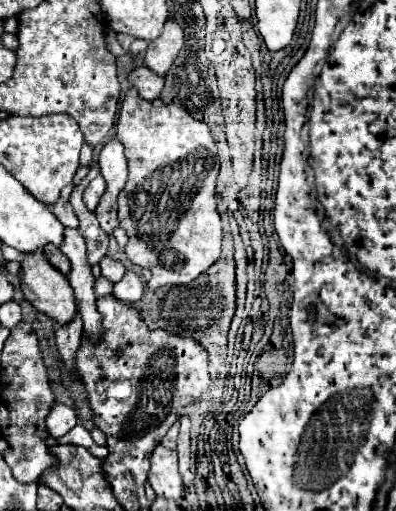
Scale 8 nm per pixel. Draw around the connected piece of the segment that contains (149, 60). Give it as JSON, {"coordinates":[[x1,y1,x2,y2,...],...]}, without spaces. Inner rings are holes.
{"coordinates":[[167,21,159,39,151,41,145,55,145,65,157,75,165,75,185,47,185,33,179,23]]}

